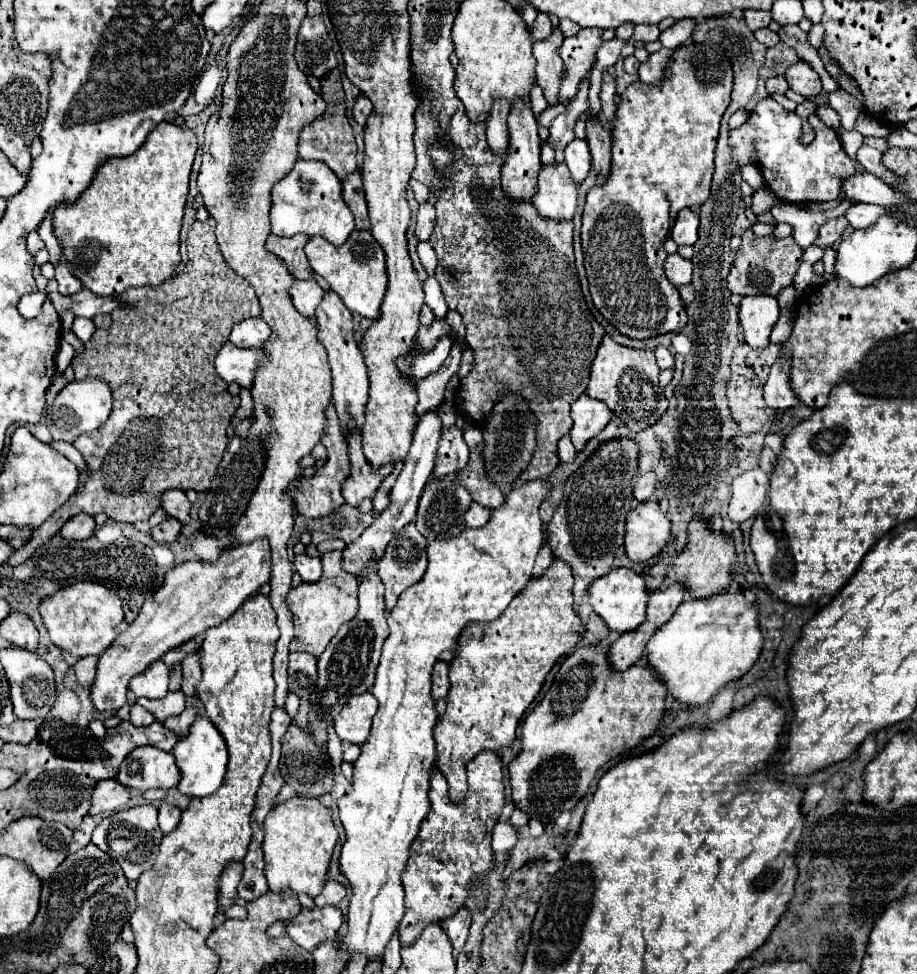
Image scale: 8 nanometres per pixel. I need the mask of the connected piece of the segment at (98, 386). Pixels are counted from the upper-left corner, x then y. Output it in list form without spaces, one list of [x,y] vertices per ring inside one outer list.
[[[87,377],[81,381],[71,381],[65,385],[65,389],[53,401],[51,409],[47,411],[45,423],[47,423],[53,439],[61,439],[61,441],[71,443],[81,433],[89,433],[107,421],[107,417],[111,413],[111,401],[113,401],[111,391],[105,381],[99,381],[93,377]]]

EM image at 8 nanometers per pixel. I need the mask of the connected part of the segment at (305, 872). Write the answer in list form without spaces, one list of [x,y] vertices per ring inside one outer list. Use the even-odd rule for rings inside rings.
[[[293,797],[285,803],[275,805],[267,815],[265,823],[265,877],[273,893],[307,893],[317,897],[323,891],[333,847],[337,843],[337,829],[331,819],[331,811],[323,807],[317,799]]]

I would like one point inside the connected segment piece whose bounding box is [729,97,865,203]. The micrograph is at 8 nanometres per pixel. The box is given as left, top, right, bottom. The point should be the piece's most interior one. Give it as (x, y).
(795, 172)

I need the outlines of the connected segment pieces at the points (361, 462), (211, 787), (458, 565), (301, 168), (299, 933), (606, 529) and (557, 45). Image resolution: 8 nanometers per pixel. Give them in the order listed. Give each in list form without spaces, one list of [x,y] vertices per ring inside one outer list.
[[[361,435],[345,439],[349,445],[349,463],[351,463],[351,477],[343,483],[343,497],[349,505],[357,507],[365,497],[373,497],[381,481],[393,471],[391,465],[383,465],[383,469],[371,469],[367,465],[363,451],[361,451]]]
[[[197,715],[189,735],[183,737],[175,747],[173,747],[173,755],[177,759],[177,767],[181,769],[181,781],[177,785],[177,789],[189,797],[203,797],[213,793],[215,789],[221,787],[225,771],[227,771],[227,761],[229,761],[229,753],[227,753],[227,745],[223,741],[223,735],[219,733],[219,729],[215,729],[213,721],[207,717]]]
[[[547,479],[529,481],[519,489],[507,493],[501,507],[491,509],[491,521],[483,525],[483,529],[465,529],[453,539],[429,543],[429,567],[423,579],[405,589],[397,605],[389,613],[389,637],[383,645],[371,691],[379,701],[379,711],[373,717],[371,735],[361,745],[361,755],[353,763],[355,773],[351,779],[351,793],[339,799],[339,819],[347,835],[341,847],[341,871],[349,879],[353,889],[347,913],[347,933],[339,941],[341,949],[349,953],[363,951],[367,957],[383,955],[387,941],[397,931],[399,921],[405,913],[401,873],[409,859],[409,847],[419,833],[419,825],[429,813],[427,793],[435,761],[433,727],[437,723],[435,701],[431,697],[431,671],[437,663],[437,655],[457,647],[459,635],[467,623],[495,621],[507,609],[511,599],[533,577],[533,563],[545,541],[539,507],[547,499],[551,487],[553,485]]]
[[[299,159],[291,173],[273,185],[273,207],[271,207],[273,233],[279,237],[293,237],[305,233],[309,237],[321,235],[333,245],[343,245],[349,233],[355,229],[353,215],[341,199],[341,181],[335,173],[323,165],[323,161]]]
[[[303,907],[301,913],[289,921],[289,937],[307,951],[313,951],[321,941],[333,939],[343,923],[343,913],[339,907]]]
[[[631,439],[603,445],[577,473],[567,479],[563,487],[563,501],[557,507],[549,529],[549,545],[555,559],[571,565],[575,577],[575,611],[579,611],[583,589],[595,577],[611,571],[615,551],[623,547],[625,517],[633,505],[633,477],[637,475],[637,445]]]
[[[555,27],[551,37],[547,37],[547,41],[533,43],[533,55],[537,59],[537,81],[551,107],[557,103],[557,93],[559,93],[559,83],[561,83],[563,61],[559,57],[559,49],[561,49],[563,39],[565,39],[563,31]]]

